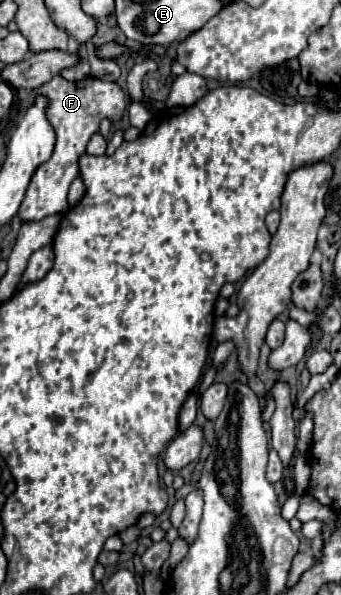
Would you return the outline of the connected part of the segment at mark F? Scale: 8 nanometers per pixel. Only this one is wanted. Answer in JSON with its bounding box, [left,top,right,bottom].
[18,75,126,223]

